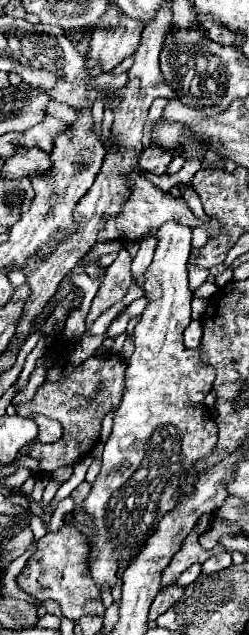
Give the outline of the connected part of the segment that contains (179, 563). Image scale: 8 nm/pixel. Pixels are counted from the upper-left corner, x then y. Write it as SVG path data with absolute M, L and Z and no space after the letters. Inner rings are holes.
M193 529L187 538L185 538L185 542L183 542L181 550L173 556L171 564L163 570L163 576L161 576L161 586L169 584L171 580L177 580L177 578L179 578L179 574L181 574L181 572L183 572L189 564L195 564L195 562L203 564L205 560L209 560L211 556L215 556L216 553L221 551L225 551L224 546L221 544L217 544L211 550L201 548L198 542L198 532L196 529Z

